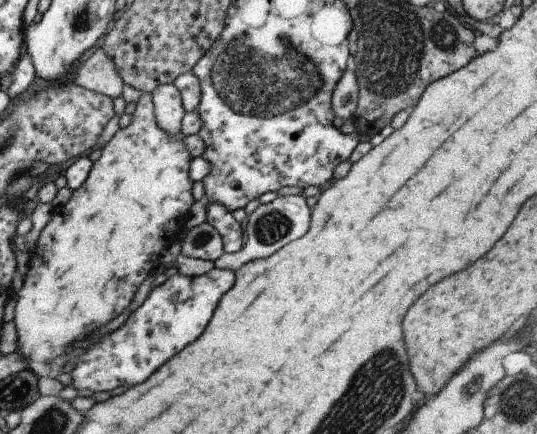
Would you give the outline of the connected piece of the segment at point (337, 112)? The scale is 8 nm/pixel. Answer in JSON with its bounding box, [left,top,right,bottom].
[330,64,358,120]

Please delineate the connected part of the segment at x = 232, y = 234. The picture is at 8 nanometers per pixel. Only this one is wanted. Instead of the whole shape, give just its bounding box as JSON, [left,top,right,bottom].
[206,203,244,254]

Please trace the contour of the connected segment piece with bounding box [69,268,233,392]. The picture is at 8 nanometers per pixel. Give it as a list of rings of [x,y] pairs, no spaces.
[[[213,268],[199,276],[175,273],[164,283],[154,286],[145,301],[137,307],[119,329],[87,350],[70,372],[77,390],[113,390],[117,386],[135,386],[143,382],[165,360],[193,342],[207,326],[219,298],[233,284],[233,272]]]

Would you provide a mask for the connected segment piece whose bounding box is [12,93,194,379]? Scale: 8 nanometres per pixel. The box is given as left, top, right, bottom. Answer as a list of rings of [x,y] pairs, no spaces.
[[[143,93],[135,103],[136,106],[132,112],[133,121],[131,124],[125,128],[118,129],[111,139],[104,144],[105,146],[102,148],[101,155],[97,160],[92,162],[92,167],[88,172],[87,178],[81,183],[80,187],[75,189],[75,192],[72,192],[71,200],[56,209],[55,218],[49,219],[40,231],[34,249],[29,253],[28,270],[22,280],[22,285],[14,295],[16,303],[12,321],[15,325],[16,332],[16,352],[26,361],[25,369],[31,372],[31,374],[34,374],[37,379],[41,378],[41,376],[45,376],[45,378],[57,378],[61,374],[63,366],[67,362],[70,362],[67,360],[67,350],[69,350],[71,344],[75,344],[79,340],[85,340],[87,336],[95,334],[101,326],[105,326],[107,322],[115,320],[119,314],[123,313],[123,310],[129,306],[131,298],[135,296],[137,286],[145,280],[147,272],[158,267],[157,264],[159,264],[161,248],[165,248],[169,242],[172,243],[179,239],[179,229],[183,227],[188,208],[194,201],[190,194],[190,188],[193,182],[189,181],[189,176],[187,175],[189,163],[192,158],[182,142],[185,136],[180,132],[180,138],[178,140],[170,139],[157,126],[154,119],[154,106],[149,93]]]

